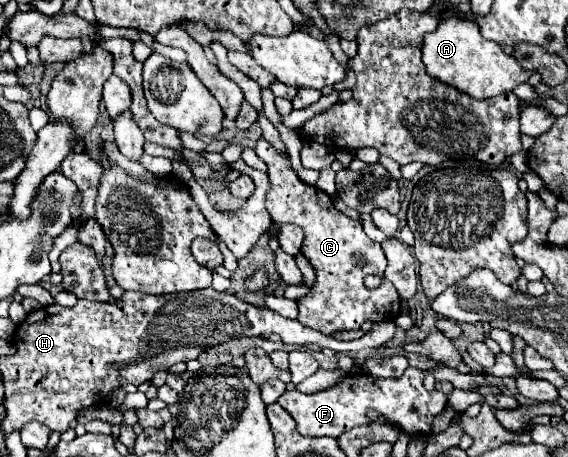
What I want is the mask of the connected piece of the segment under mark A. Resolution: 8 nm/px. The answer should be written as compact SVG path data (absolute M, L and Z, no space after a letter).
M446 18L434 32L428 32L424 36L422 62L430 76L476 100L486 100L508 92L530 78L530 72L520 68L518 62L512 60L512 56L504 54L496 42L482 38L480 28L474 20L464 18Z

